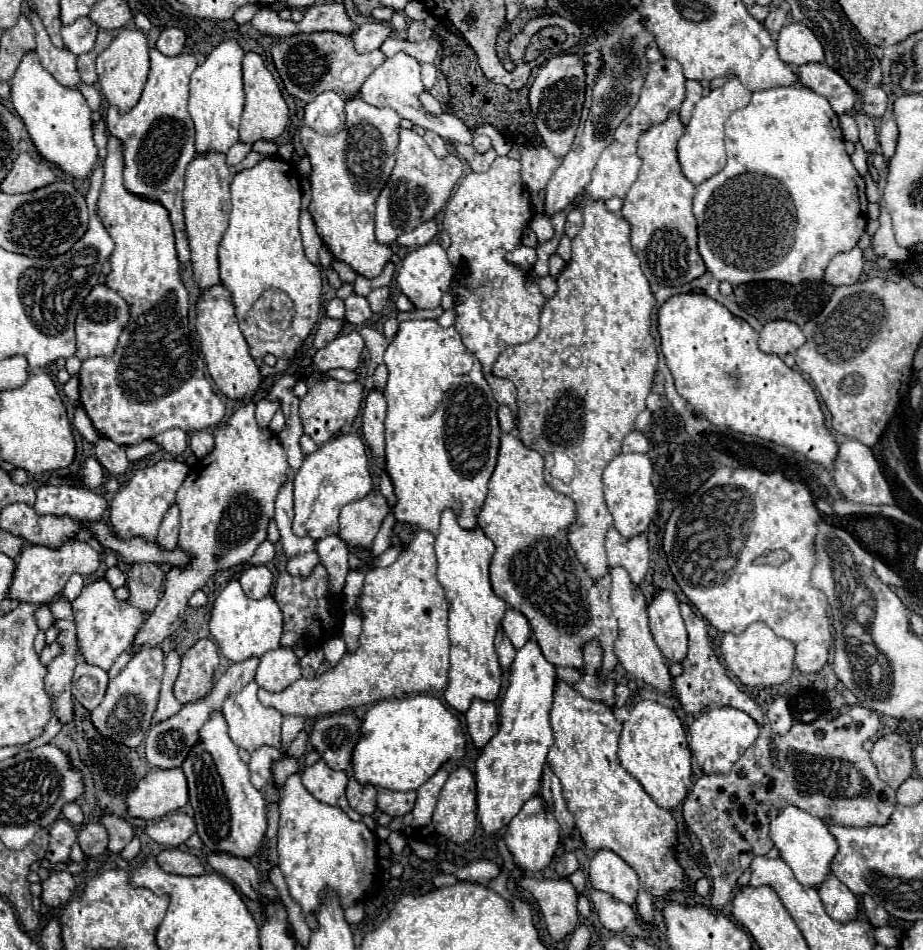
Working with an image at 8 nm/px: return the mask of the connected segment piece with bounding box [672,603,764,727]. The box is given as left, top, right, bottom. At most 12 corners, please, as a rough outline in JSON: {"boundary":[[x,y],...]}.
{"boundary":[[680,603],[688,655],[672,689],[686,713],[730,705],[764,727],[760,705],[720,665],[704,617]]}

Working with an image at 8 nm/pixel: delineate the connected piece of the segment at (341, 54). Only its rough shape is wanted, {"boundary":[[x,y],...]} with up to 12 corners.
{"boundary":[[298,33],[272,47],[286,91],[356,97],[382,65],[338,33]]}

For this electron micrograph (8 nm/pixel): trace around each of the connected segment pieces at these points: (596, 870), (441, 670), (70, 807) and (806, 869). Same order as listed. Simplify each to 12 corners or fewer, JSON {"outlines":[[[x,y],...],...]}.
{"outlines":[[[610,849],[590,859],[594,889],[634,905],[636,871]],[[434,535],[364,579],[360,647],[258,701],[318,717],[448,685]],[[66,803],[62,807],[70,823],[80,825],[84,819],[82,809],[76,803]],[[798,807],[770,809],[770,839],[794,877],[818,887],[836,839]]]}

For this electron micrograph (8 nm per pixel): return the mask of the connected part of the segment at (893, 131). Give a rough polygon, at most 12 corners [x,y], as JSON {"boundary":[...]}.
{"boundary":[[892,119],[880,127],[878,151],[894,155],[898,127]]}

